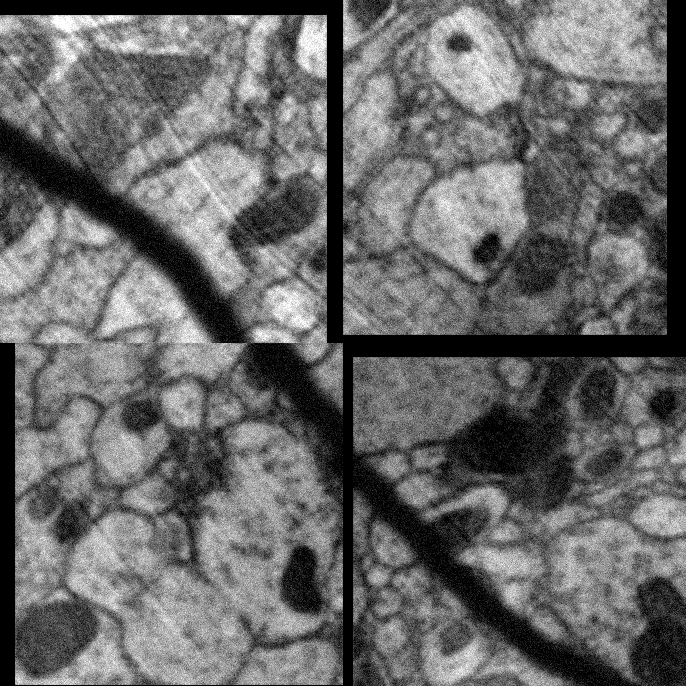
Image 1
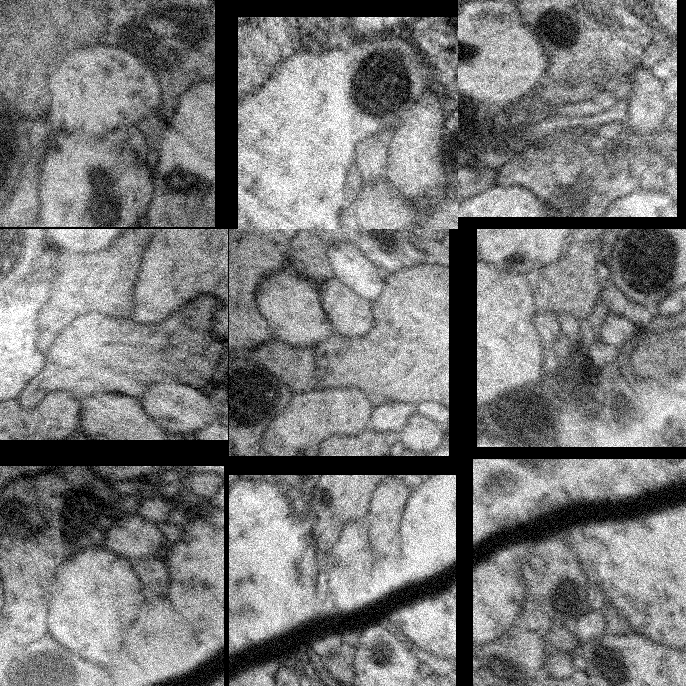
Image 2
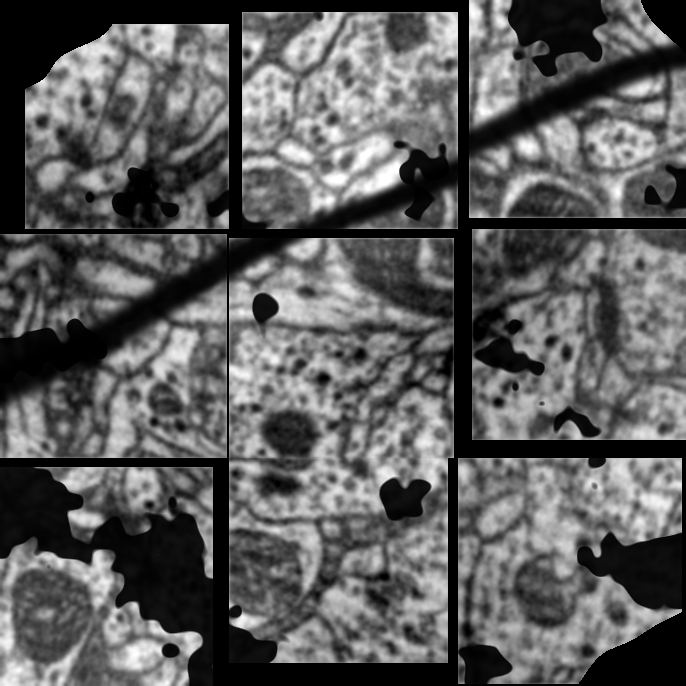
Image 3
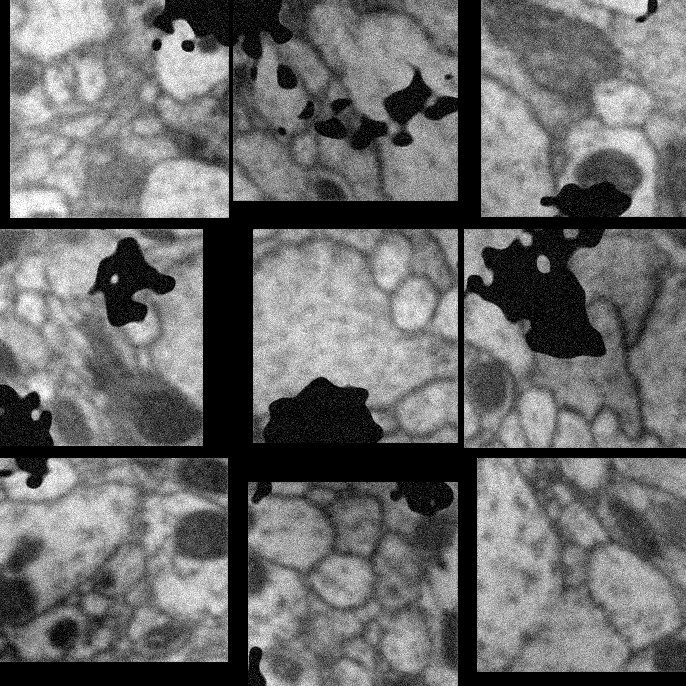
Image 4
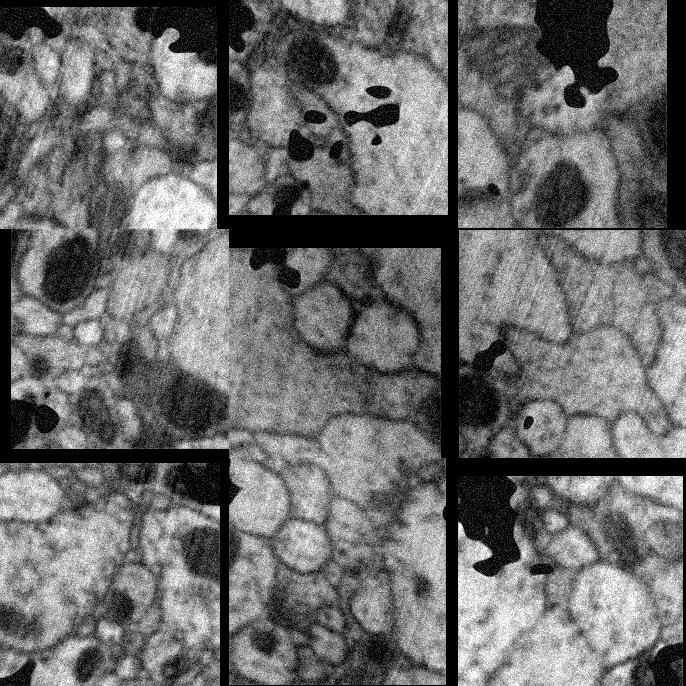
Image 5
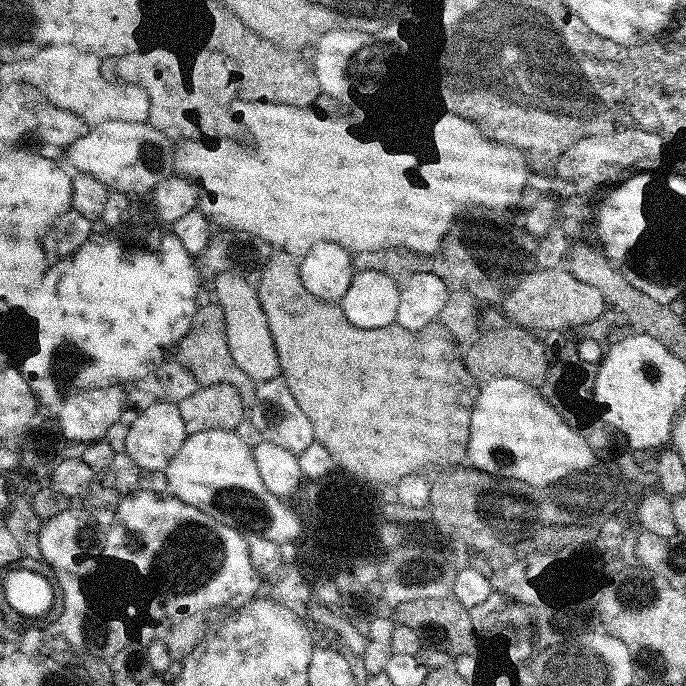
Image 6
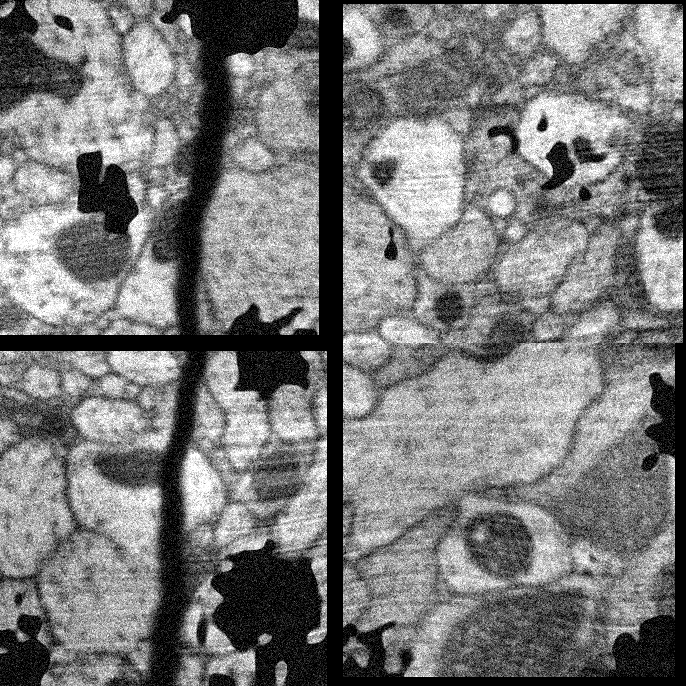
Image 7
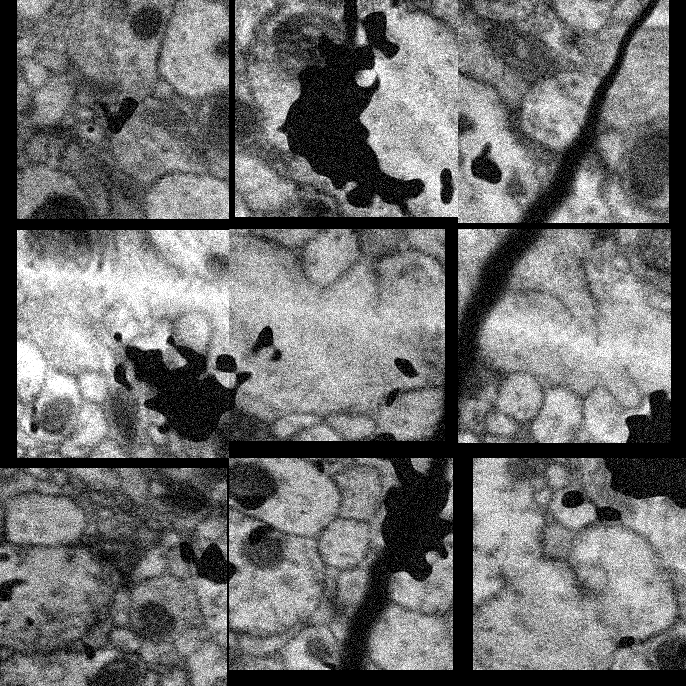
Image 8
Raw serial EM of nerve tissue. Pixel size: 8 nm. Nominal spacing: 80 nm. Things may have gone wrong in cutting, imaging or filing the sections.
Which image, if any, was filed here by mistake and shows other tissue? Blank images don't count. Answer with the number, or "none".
3

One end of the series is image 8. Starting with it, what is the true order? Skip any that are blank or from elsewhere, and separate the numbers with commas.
8, 2, 5, 4, 7, 1, 6

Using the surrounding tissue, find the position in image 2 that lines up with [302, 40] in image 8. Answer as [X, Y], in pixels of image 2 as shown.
[393, 68]

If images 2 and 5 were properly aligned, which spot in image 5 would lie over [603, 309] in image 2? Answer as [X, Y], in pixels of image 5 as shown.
[103, 314]

